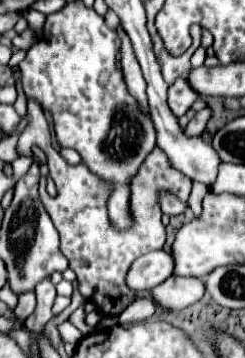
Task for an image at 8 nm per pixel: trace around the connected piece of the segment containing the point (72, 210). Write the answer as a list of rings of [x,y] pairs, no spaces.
[[[28,100],[28,126],[18,138],[18,156],[28,156],[32,158],[32,146],[40,146],[48,154],[48,166],[50,166],[50,178],[56,184],[58,196],[51,197],[46,191],[46,178],[41,177],[39,182],[40,201],[44,208],[54,220],[54,226],[60,234],[60,252],[68,258],[70,268],[78,276],[78,288],[80,294],[94,302],[100,310],[102,316],[118,316],[136,296],[138,292],[130,292],[126,288],[126,272],[130,264],[152,250],[160,250],[166,242],[166,230],[160,220],[162,210],[158,204],[158,194],[160,190],[168,190],[180,200],[188,200],[192,182],[178,172],[166,152],[162,152],[158,146],[150,152],[150,156],[142,162],[142,168],[138,170],[136,176],[130,180],[130,214],[132,214],[132,226],[130,230],[116,230],[108,218],[108,198],[110,198],[110,184],[104,182],[102,178],[94,176],[88,166],[78,164],[70,166],[66,160],[60,156],[50,146],[50,130],[48,122],[44,118],[42,108],[38,108],[38,102]]]

